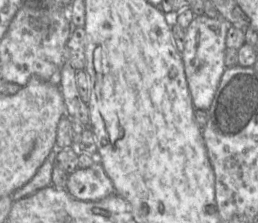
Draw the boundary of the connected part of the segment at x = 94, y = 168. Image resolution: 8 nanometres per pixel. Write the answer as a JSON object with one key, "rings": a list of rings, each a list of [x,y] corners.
{"rings":[[[99,161],[85,169],[77,168],[69,174],[65,190],[81,201],[98,201],[115,193]]]}

